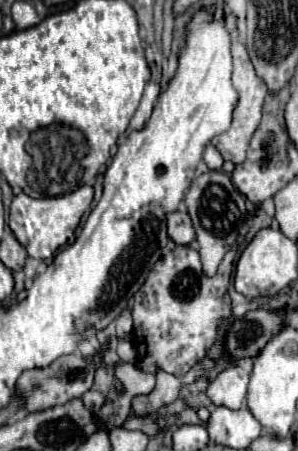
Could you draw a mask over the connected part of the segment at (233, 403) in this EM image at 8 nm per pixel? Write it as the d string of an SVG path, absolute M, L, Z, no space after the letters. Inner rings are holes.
M230 366L222 370L214 382L210 382L208 398L214 402L214 406L240 410L244 406L248 378L248 372L244 372L240 366Z

